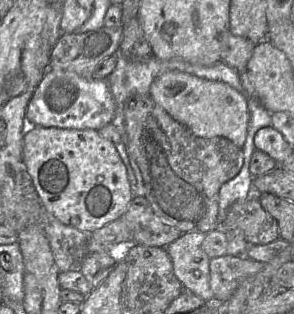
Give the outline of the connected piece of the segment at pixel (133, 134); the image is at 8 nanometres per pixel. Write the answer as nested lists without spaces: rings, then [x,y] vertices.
[[[137,94],[127,101],[124,109],[128,154],[131,154],[143,178],[145,198],[154,213],[166,224],[182,233],[208,233],[218,227],[218,202],[221,185],[233,179],[244,163],[242,148],[224,137],[202,138],[174,120],[150,94]]]

